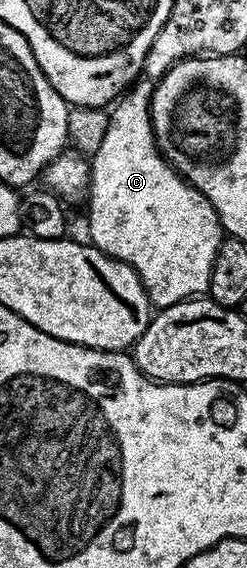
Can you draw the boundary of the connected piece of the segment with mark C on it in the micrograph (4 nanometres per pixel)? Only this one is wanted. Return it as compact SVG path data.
M139 79L113 105L109 113L107 133L89 161L88 215L94 247L114 260L130 264L140 278L151 305L161 310L181 300L209 293L212 266L218 247L224 239L224 229L212 202L208 202L200 190L193 188L158 151L158 144L154 141L154 128L150 124L151 91L151 81Z

